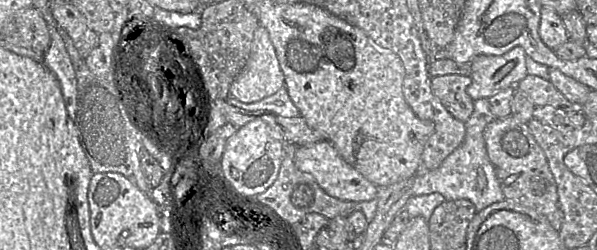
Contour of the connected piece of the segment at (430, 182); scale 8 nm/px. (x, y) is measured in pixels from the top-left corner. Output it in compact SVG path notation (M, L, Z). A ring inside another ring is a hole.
M488 99L475 100L473 112L465 122L465 138L462 144L447 156L438 168L421 171L413 177L411 196L439 193L446 201L465 199L475 206L477 212L491 204L504 201L505 197L495 168L489 160L484 140L484 130L494 119L496 118L491 112Z

